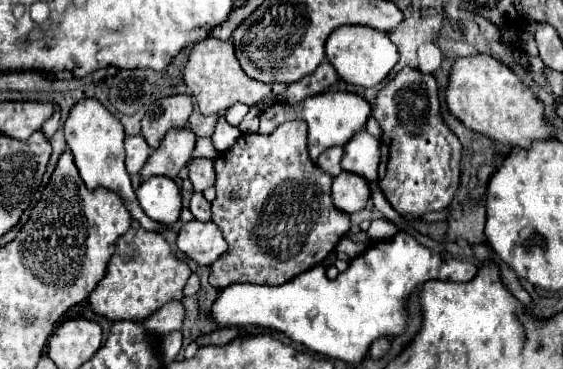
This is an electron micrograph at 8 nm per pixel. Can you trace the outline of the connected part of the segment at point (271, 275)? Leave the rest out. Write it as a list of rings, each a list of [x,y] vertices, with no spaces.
[[[292,120],[278,126],[272,134],[242,134],[236,144],[214,160],[216,198],[212,202],[212,220],[224,232],[228,250],[210,266],[210,284],[226,288],[234,282],[250,284],[282,284],[290,278],[320,264],[350,230],[350,216],[336,210],[330,200],[334,178],[320,170],[308,156],[306,122]]]

